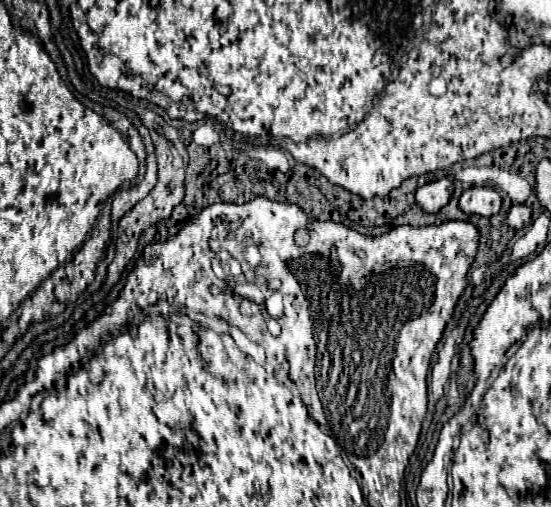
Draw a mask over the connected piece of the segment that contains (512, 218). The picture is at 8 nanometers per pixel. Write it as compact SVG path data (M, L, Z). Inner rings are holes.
M513 204L507 212L507 218L505 218L505 224L519 230L523 226L527 226L531 222L531 208L525 206L525 204Z

